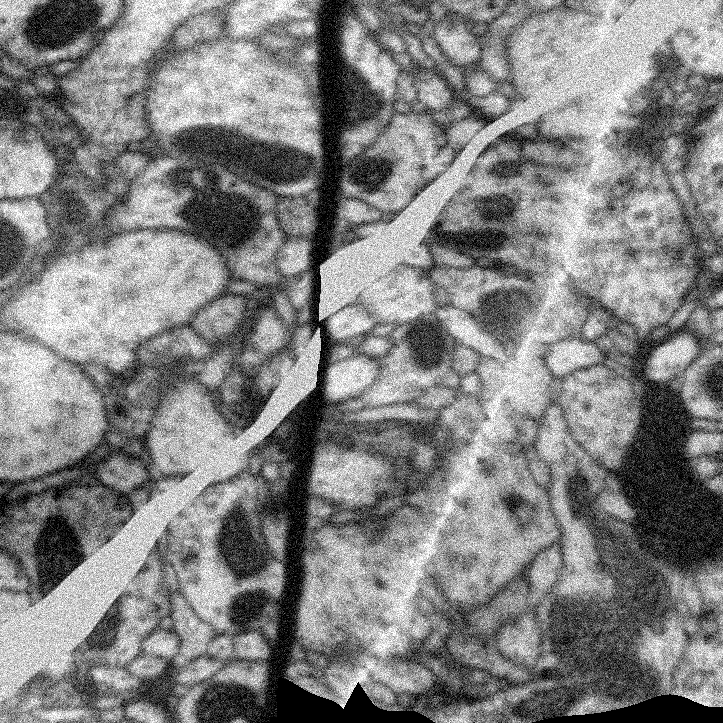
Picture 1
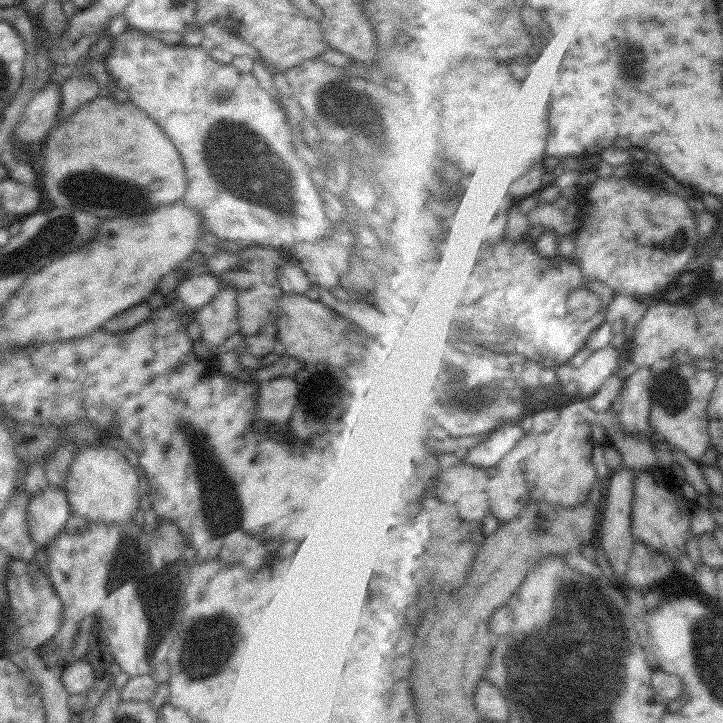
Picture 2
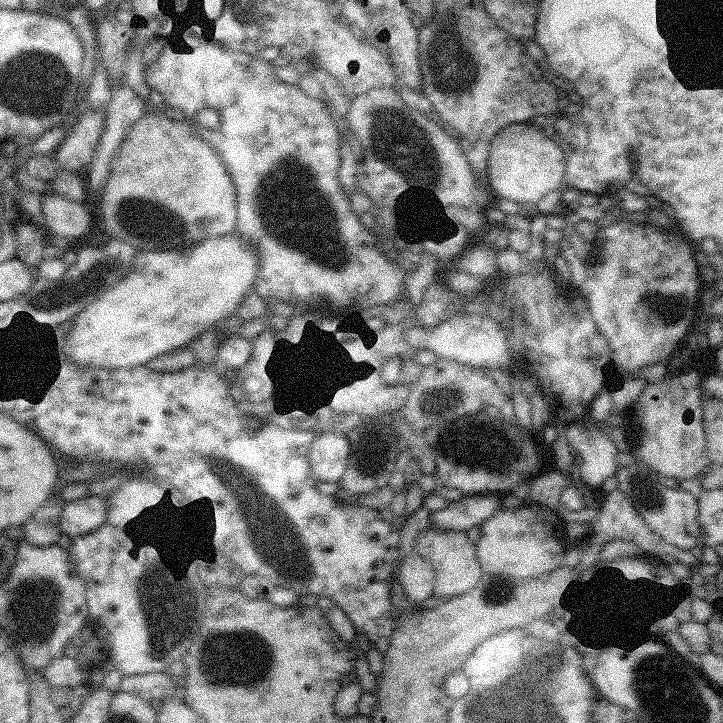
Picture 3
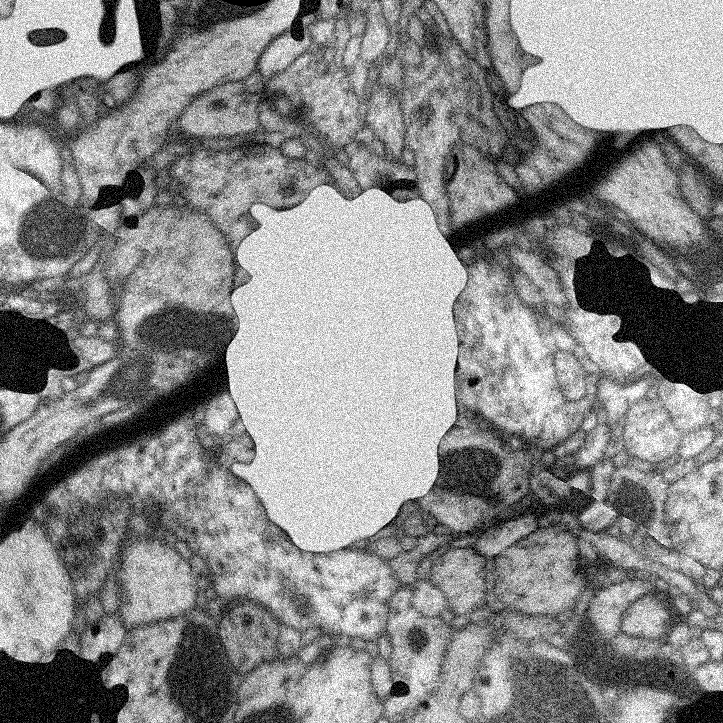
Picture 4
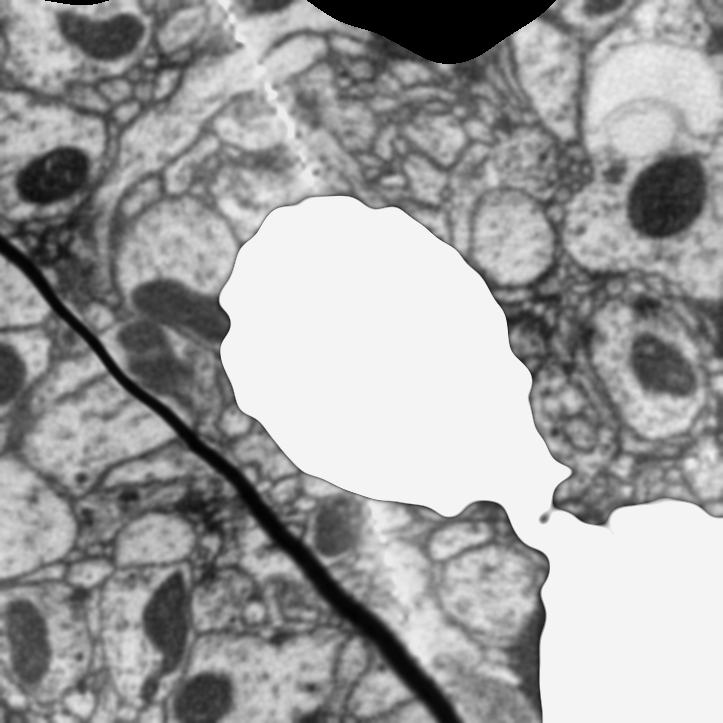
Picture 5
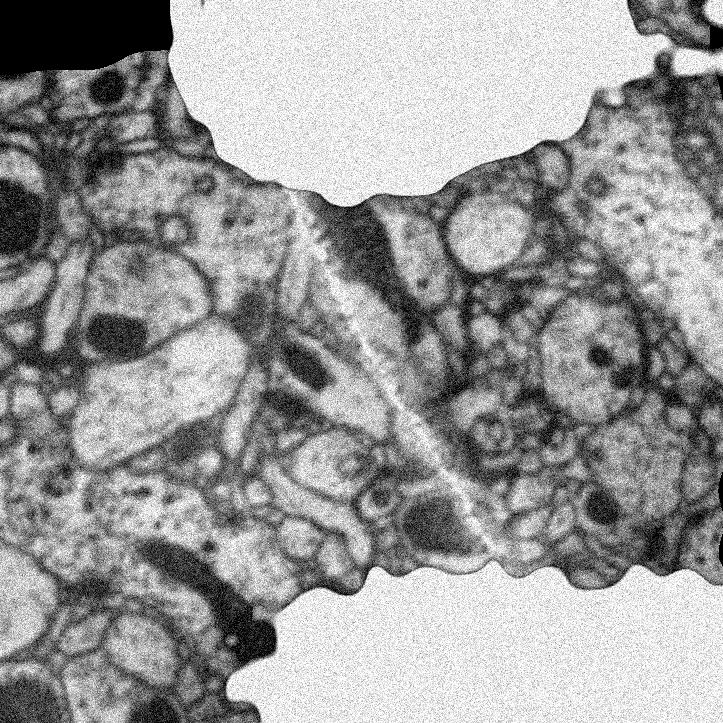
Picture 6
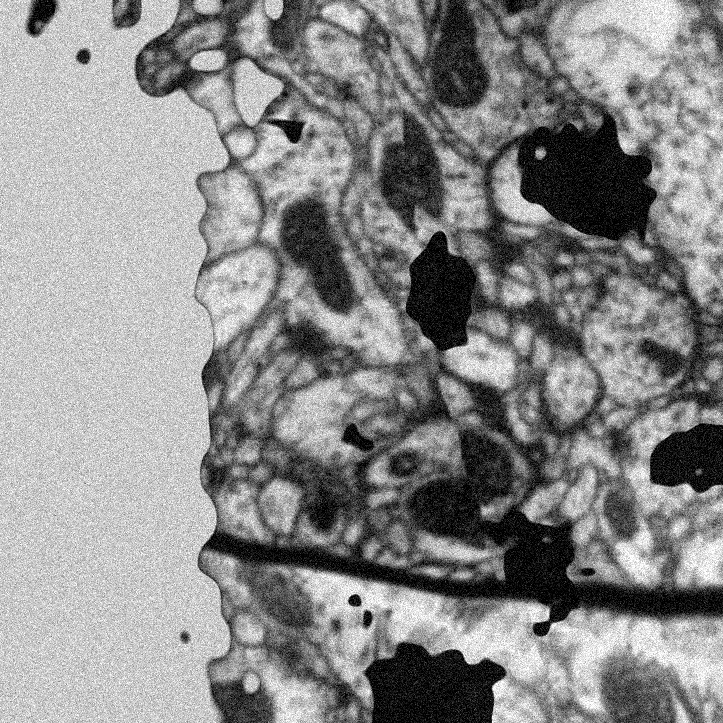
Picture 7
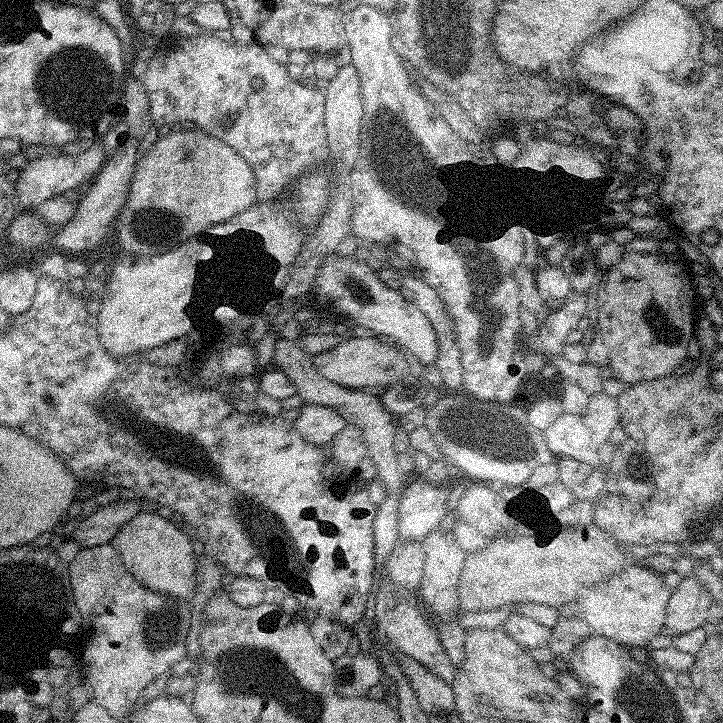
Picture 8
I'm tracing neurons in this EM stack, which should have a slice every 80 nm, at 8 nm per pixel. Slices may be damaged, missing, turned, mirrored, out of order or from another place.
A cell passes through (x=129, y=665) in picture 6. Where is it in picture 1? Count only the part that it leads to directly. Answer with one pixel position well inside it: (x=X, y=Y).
(x=194, y=435)

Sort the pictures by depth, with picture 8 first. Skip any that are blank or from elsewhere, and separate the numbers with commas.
8, 6, 7, 3, 2, 4, 5, 1

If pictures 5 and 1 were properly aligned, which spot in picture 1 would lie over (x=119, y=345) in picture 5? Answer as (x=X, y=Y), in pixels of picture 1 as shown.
(x=151, y=188)

